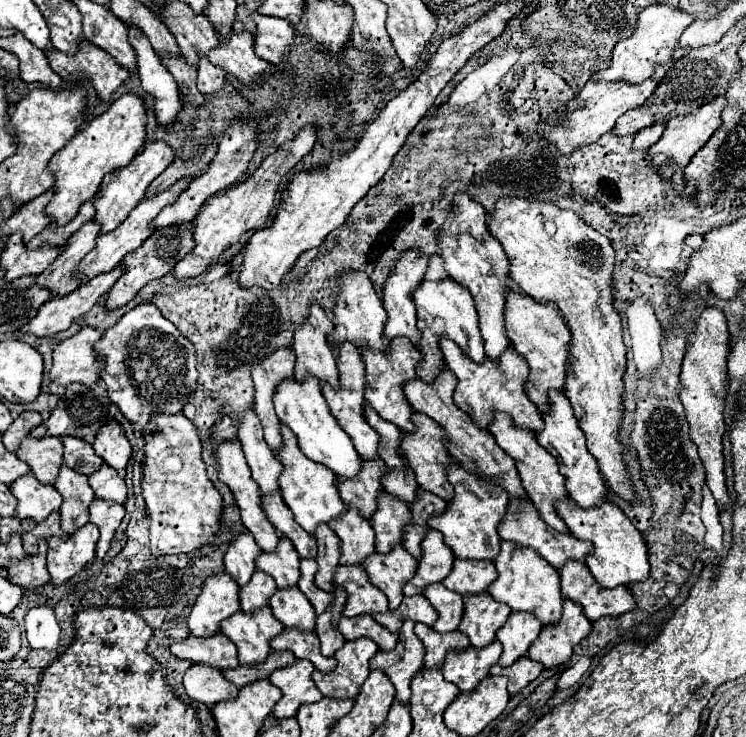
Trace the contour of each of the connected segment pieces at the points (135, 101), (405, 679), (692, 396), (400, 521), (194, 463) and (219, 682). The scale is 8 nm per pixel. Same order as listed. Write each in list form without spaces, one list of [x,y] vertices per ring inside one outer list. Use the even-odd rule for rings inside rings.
[[[126,93],[116,99],[110,109],[96,119],[92,119],[86,129],[78,131],[64,149],[60,149],[52,161],[50,171],[56,177],[54,197],[46,207],[52,223],[66,225],[72,217],[76,217],[82,203],[92,199],[102,185],[106,173],[112,173],[118,167],[126,167],[142,149],[146,141],[146,107],[144,99],[138,95]]]
[[[406,619],[400,629],[400,639],[392,651],[378,651],[370,659],[370,669],[384,667],[392,685],[396,687],[396,699],[408,703],[410,681],[416,671],[424,667],[424,645],[414,633],[414,621]]]
[[[706,307],[696,321],[694,333],[688,337],[686,353],[680,371],[680,401],[690,423],[690,439],[696,443],[704,469],[706,483],[720,509],[728,505],[728,493],[724,483],[724,457],[722,457],[722,435],[726,431],[722,409],[726,397],[726,357],[730,353],[730,333],[726,327],[726,317],[716,307]]]
[[[382,491],[382,499],[378,499],[378,511],[374,511],[374,519],[370,519],[376,533],[376,551],[388,553],[396,543],[400,543],[408,521],[408,503]]]
[[[182,413],[152,417],[156,431],[144,445],[142,497],[150,517],[150,553],[154,557],[190,553],[210,541],[220,529],[222,495],[206,475],[196,427]]]
[[[192,663],[184,675],[184,687],[190,699],[200,701],[208,707],[214,703],[234,699],[238,695],[238,687],[222,677],[222,673],[210,665]]]

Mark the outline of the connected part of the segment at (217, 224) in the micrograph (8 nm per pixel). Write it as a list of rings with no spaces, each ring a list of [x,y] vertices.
[[[304,125],[300,129],[300,133],[292,139],[282,143],[276,153],[268,155],[260,167],[248,175],[244,181],[238,181],[236,185],[214,193],[204,205],[202,211],[196,215],[194,219],[194,241],[196,247],[190,255],[186,255],[182,261],[176,263],[174,267],[174,275],[178,279],[188,279],[188,277],[198,277],[204,269],[208,269],[210,265],[214,265],[218,261],[218,257],[224,253],[224,249],[228,249],[230,245],[234,245],[246,231],[250,229],[262,229],[268,221],[270,209],[274,207],[274,195],[276,189],[282,181],[282,177],[304,157],[312,151],[314,143],[316,143],[318,135],[316,135],[316,127],[314,125]]]

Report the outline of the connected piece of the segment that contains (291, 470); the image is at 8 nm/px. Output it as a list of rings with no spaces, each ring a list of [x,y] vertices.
[[[284,423],[280,425],[280,433],[282,433],[282,447],[276,453],[276,457],[280,459],[280,463],[284,467],[282,475],[278,479],[282,499],[286,501],[288,509],[292,511],[296,523],[302,529],[306,529],[308,533],[314,533],[320,523],[328,523],[330,519],[334,519],[336,515],[340,515],[344,511],[344,503],[342,503],[338,489],[336,489],[336,475],[328,467],[324,467],[316,461],[310,461],[300,451],[298,441],[294,439],[294,433]]]

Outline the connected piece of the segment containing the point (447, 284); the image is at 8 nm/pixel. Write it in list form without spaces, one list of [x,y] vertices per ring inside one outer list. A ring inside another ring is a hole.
[[[450,277],[440,279],[440,281],[422,279],[420,287],[414,289],[412,299],[414,299],[414,305],[416,305],[416,313],[418,313],[418,323],[416,325],[422,333],[422,339],[414,345],[414,347],[418,347],[418,351],[422,351],[422,363],[418,363],[418,377],[420,379],[430,383],[446,367],[442,351],[438,347],[440,337],[448,337],[448,339],[456,341],[456,345],[468,357],[476,357],[476,363],[482,363],[486,359],[484,341],[482,341],[480,329],[478,329],[476,307],[472,303],[472,297],[468,295],[466,287],[462,287],[458,281],[454,281]]]

